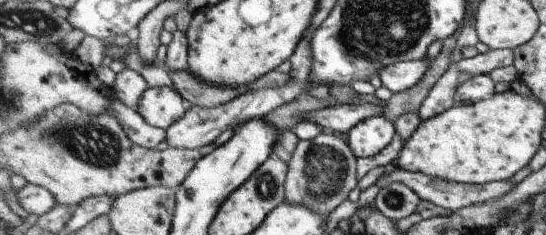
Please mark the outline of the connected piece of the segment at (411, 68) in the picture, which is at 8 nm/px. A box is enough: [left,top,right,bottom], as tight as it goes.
[379,60,433,95]

